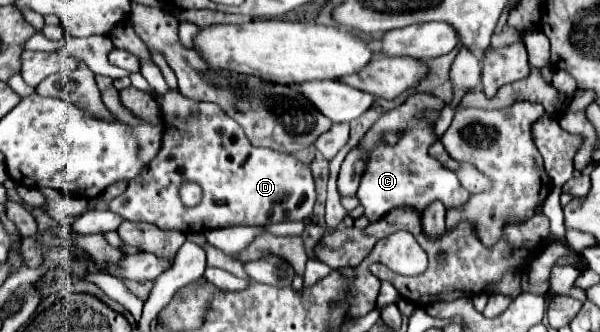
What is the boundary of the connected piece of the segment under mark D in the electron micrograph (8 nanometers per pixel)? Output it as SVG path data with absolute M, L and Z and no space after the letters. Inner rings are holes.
M178 90L166 92L158 100L164 114L164 140L158 156L142 170L138 178L128 182L124 194L114 198L108 208L120 214L124 220L132 222L150 222L158 228L174 228L180 232L204 232L212 228L238 226L238 224L270 224L270 222L288 222L288 220L304 220L316 200L314 180L310 168L296 160L290 154L276 152L270 148L256 148L250 144L248 136L218 104L210 102L194 102L184 98ZM182 180L194 180L202 186L204 198L198 206L186 208L178 198L178 186Z

